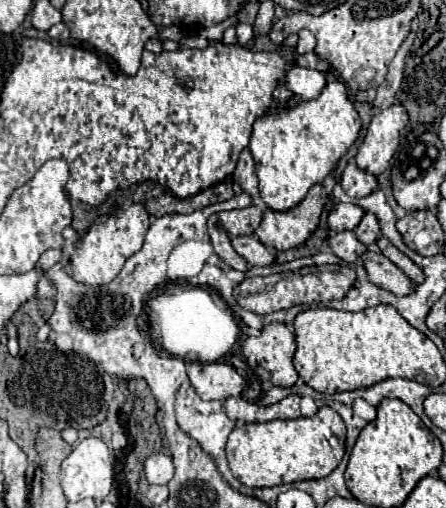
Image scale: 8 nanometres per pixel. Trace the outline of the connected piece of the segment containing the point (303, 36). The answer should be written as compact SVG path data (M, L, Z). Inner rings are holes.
M301 29L301 31L299 31L299 45L295 47L295 53L297 53L297 55L309 53L309 51L313 51L313 47L315 47L315 37L313 37L313 33L307 31L307 29Z

